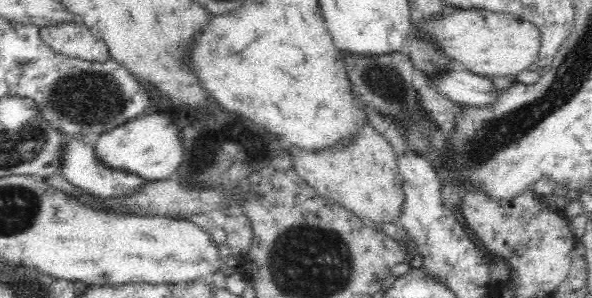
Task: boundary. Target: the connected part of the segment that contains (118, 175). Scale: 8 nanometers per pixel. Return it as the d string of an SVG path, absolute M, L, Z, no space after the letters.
M67 139L62 149L62 162L60 163L61 177L73 187L81 189L89 195L100 198L113 198L113 196L129 196L133 192L146 186L143 178L137 177L137 174L119 171L115 168L109 168L99 161L94 146L90 146L82 139Z

